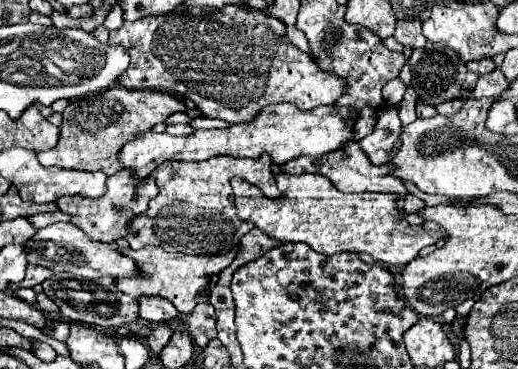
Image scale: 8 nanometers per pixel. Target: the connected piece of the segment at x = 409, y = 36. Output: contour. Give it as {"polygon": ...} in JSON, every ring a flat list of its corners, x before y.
{"polygon":[[398,20,398,22,396,22,394,38,396,38,402,46,410,46,410,48,424,48,424,46,426,46,426,38,424,38,424,34,422,34,422,24,420,24,420,22]]}

